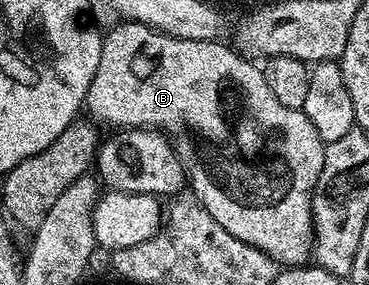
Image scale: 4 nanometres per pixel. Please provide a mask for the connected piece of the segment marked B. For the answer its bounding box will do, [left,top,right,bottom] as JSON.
[85,21,326,267]

